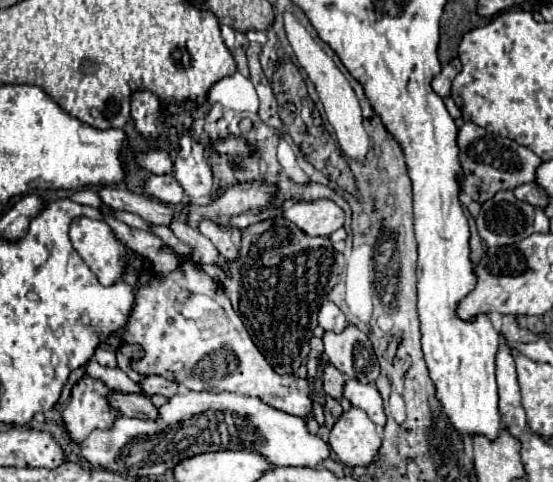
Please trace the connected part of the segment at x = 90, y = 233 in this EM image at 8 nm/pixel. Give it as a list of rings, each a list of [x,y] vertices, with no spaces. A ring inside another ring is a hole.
[[[77,216],[69,228],[69,238],[71,238],[71,244],[77,250],[77,254],[91,268],[91,272],[99,278],[101,284],[113,286],[115,282],[123,280],[123,274],[129,268],[129,260],[135,256],[135,252],[117,238],[117,234],[111,230],[111,226],[107,222],[91,220],[87,216]]]

